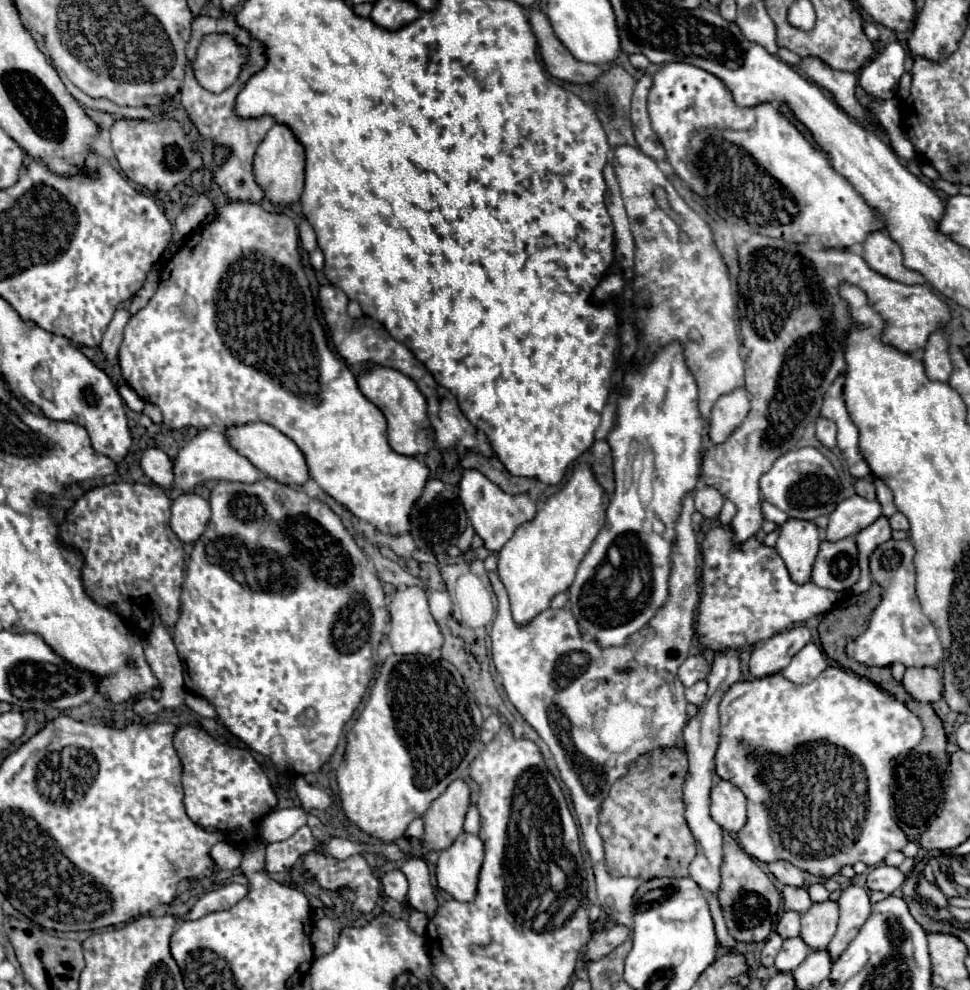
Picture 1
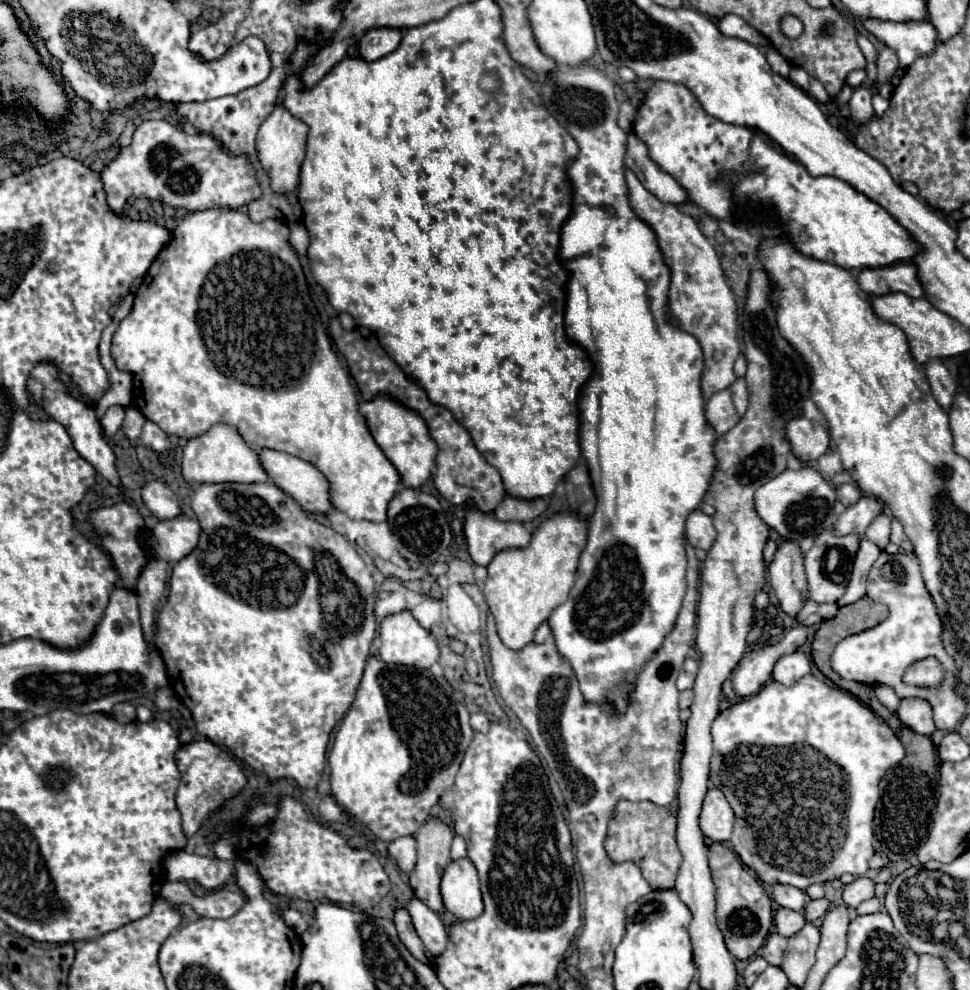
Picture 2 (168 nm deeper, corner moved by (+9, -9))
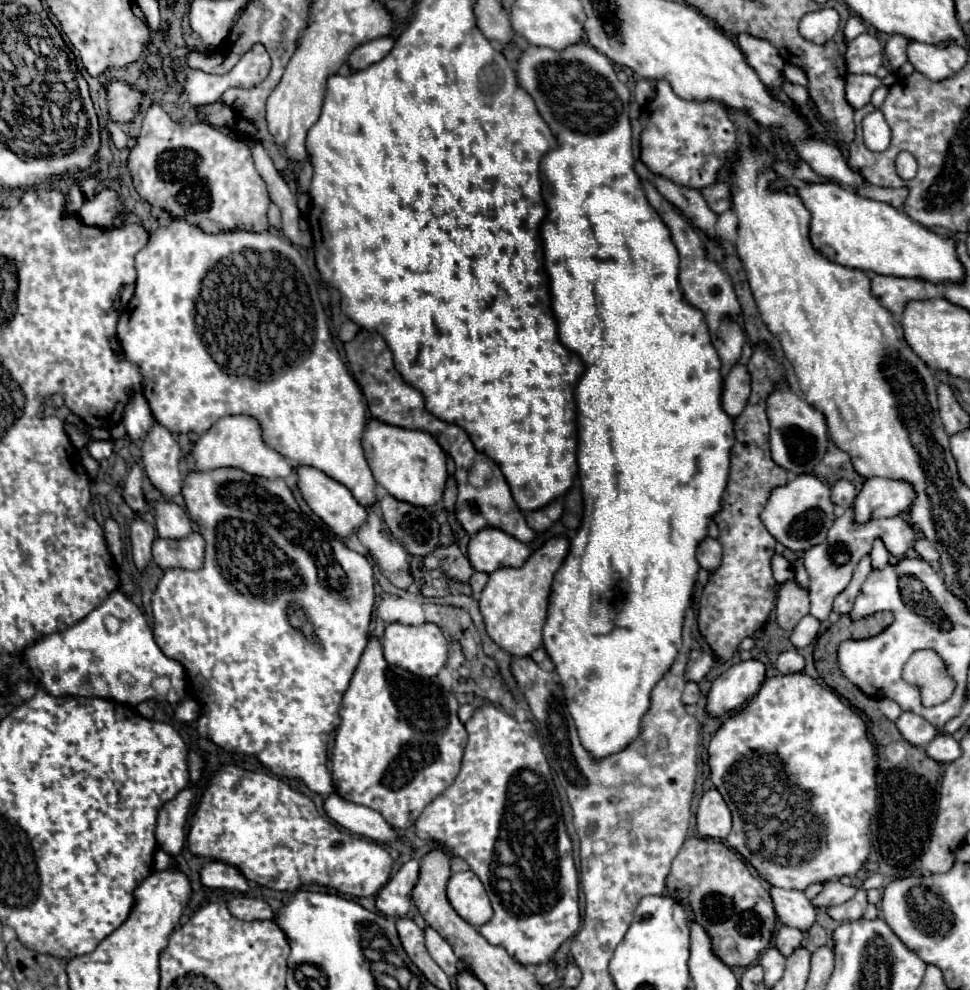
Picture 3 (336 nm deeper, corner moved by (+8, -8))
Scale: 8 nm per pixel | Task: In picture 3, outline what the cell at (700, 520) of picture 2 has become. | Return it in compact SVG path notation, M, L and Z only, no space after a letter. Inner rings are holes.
M704 538L700 544L698 544L698 550L696 550L696 560L700 562L702 568L706 568L708 572L714 570L716 566L720 566L720 558L722 558L722 546L716 538Z

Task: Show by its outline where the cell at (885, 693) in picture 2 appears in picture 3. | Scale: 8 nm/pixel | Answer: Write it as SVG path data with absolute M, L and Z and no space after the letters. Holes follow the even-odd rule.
M882 698L882 700L878 702L878 708L880 708L880 712L882 712L888 720L892 720L892 722L902 714L900 706L898 706L894 700L890 700L890 698Z

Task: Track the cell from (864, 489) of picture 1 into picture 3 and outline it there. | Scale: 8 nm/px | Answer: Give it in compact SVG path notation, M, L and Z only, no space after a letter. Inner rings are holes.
M838 480L834 486L832 486L832 502L834 504L840 504L844 508L850 508L852 502L856 498L856 490L852 486L852 482L848 480Z

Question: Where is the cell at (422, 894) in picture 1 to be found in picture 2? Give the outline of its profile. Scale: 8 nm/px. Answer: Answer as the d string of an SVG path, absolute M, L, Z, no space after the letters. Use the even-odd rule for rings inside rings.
M411 899L407 905L407 911L413 919L417 935L421 937L429 953L433 957L439 957L447 949L447 943L449 943L449 935L443 921L419 899Z

